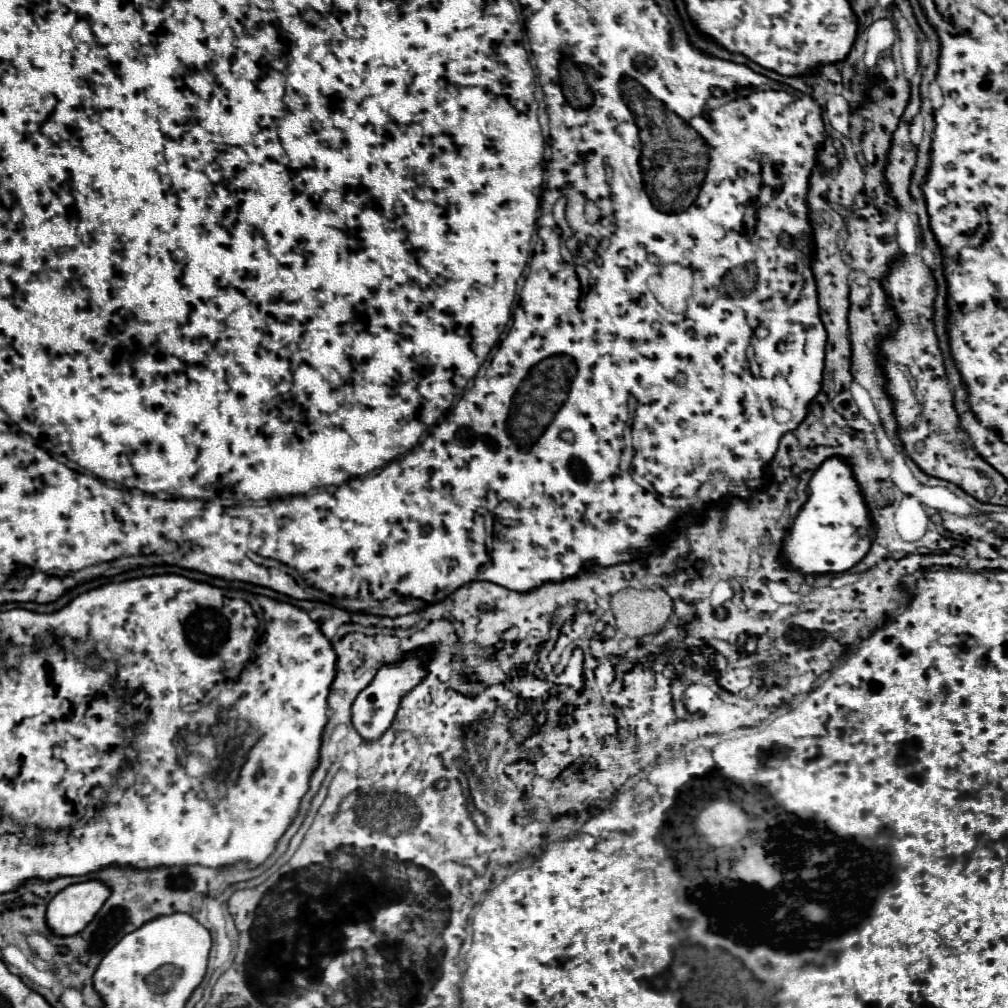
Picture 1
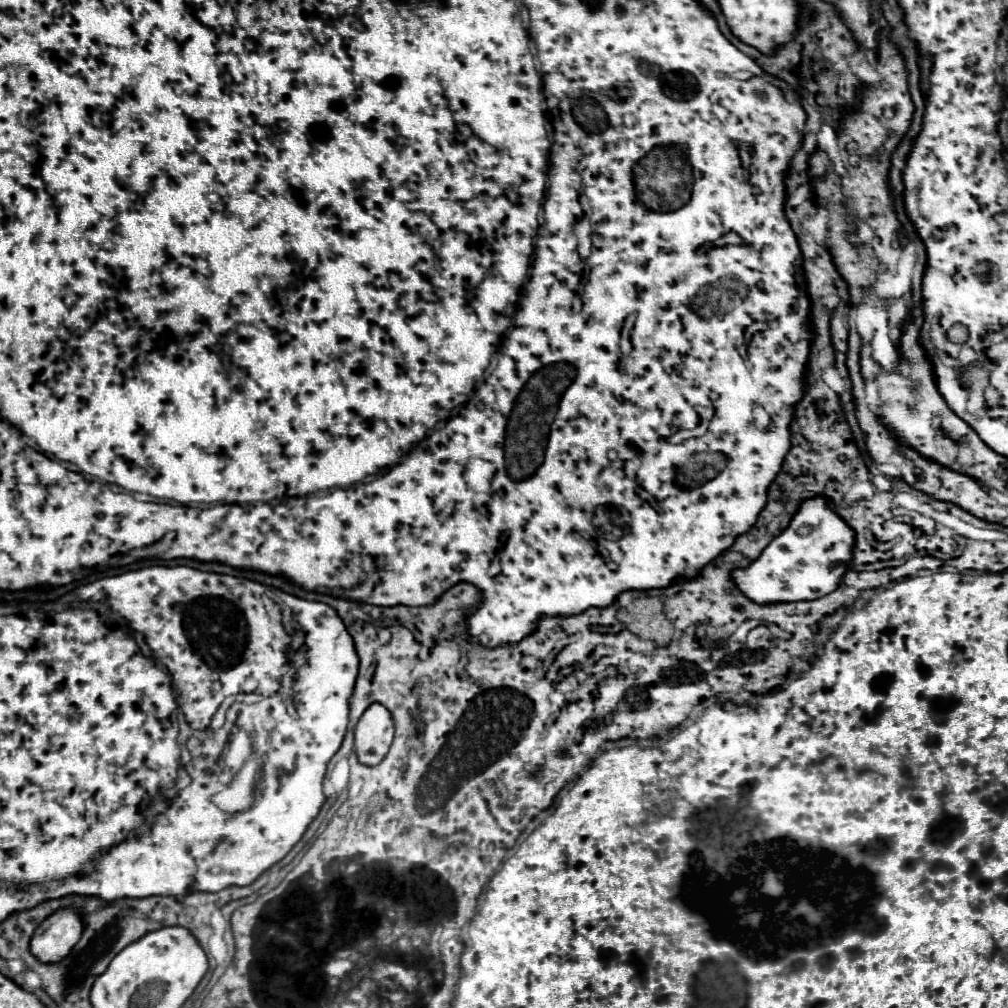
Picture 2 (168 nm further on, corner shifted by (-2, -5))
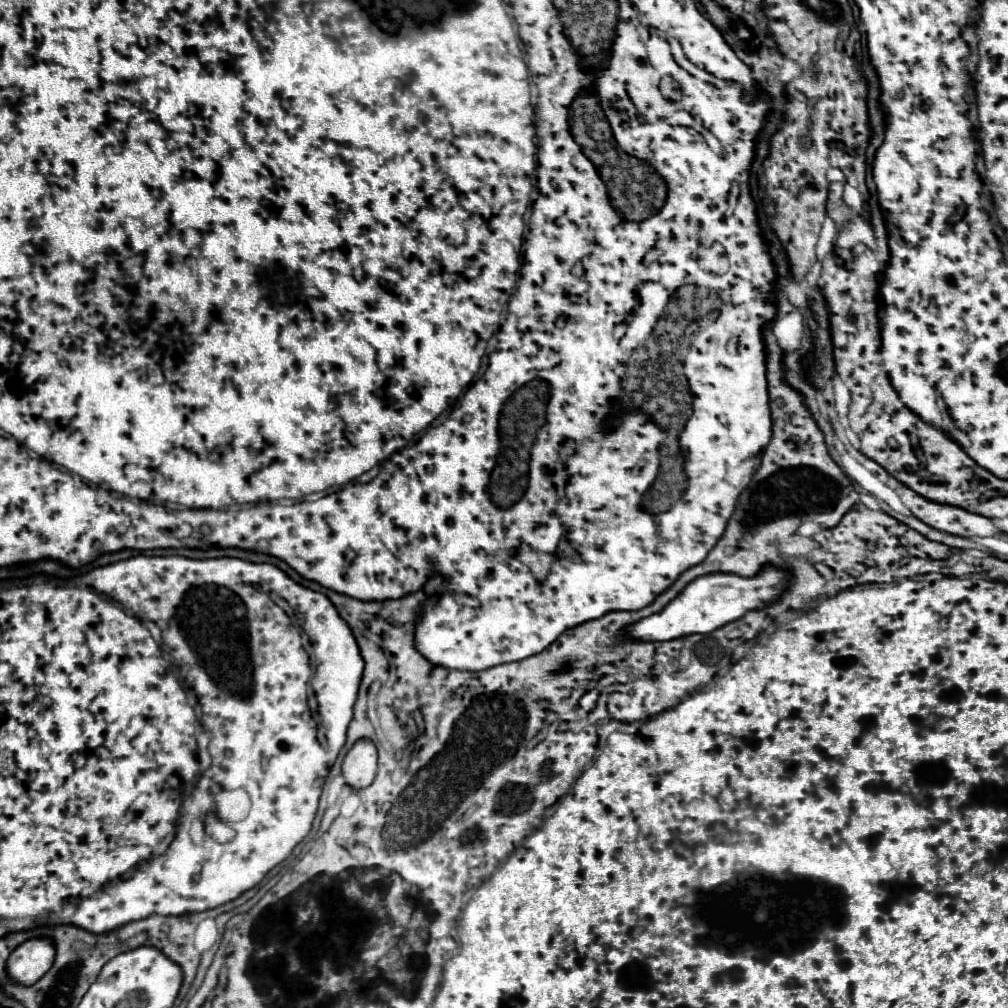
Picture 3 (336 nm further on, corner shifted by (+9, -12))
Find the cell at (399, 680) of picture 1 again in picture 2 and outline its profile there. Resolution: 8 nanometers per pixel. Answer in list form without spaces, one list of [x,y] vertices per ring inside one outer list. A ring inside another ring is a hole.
[[[373,701],[361,715],[355,727],[355,751],[363,765],[377,765],[389,751],[393,741],[393,715],[391,711]]]

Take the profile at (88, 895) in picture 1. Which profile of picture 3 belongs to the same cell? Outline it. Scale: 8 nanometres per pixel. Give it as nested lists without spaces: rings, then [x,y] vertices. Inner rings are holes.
[[[28,940],[12,952],[6,962],[6,974],[14,984],[32,986],[52,966],[54,948],[48,940]]]

